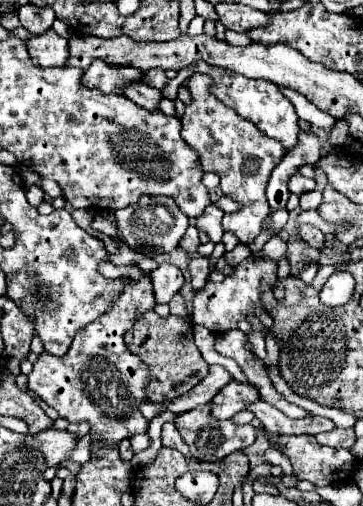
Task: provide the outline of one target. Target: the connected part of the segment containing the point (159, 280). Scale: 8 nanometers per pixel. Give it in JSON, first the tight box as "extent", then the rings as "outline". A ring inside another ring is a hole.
{"extent":[149,265,183,303],"outline":[[[159,265],[155,271],[149,273],[155,289],[157,303],[169,303],[175,293],[179,293],[183,285],[183,273],[175,265]]]}

